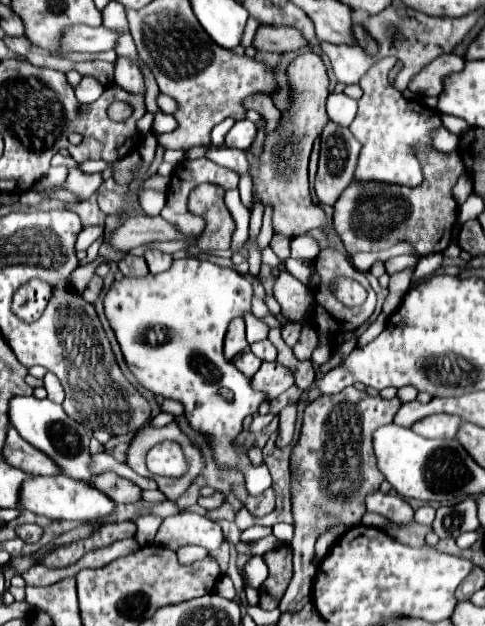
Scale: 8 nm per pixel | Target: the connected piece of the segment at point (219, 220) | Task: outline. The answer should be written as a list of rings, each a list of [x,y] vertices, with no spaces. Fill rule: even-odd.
[[[214,184],[197,186],[189,196],[189,212],[205,220],[205,230],[199,238],[199,250],[209,254],[229,250],[235,232],[235,220],[224,202],[225,190]]]

